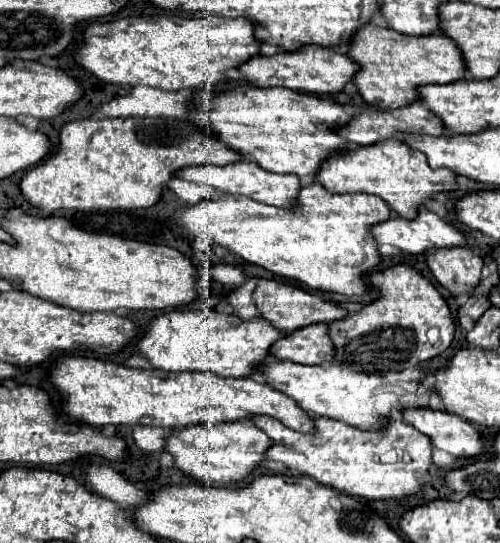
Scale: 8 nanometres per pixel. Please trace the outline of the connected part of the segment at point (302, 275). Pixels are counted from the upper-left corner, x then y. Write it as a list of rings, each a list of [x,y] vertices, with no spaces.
[[[314,182],[300,190],[298,206],[292,210],[226,194],[220,200],[188,206],[176,216],[176,222],[190,234],[198,238],[208,236],[246,262],[262,266],[278,276],[298,280],[312,290],[362,296],[370,292],[366,274],[370,276],[382,262],[370,228],[386,222],[390,216],[390,206],[374,194],[334,194]]]

